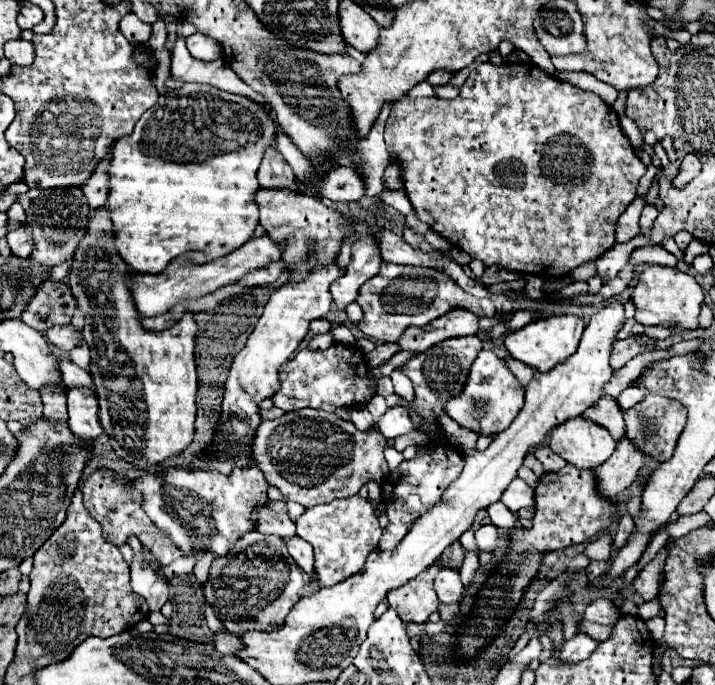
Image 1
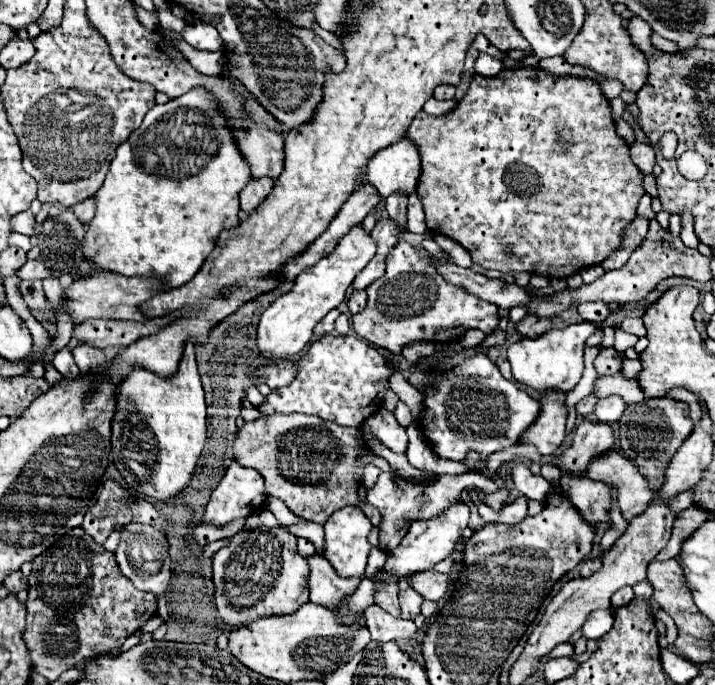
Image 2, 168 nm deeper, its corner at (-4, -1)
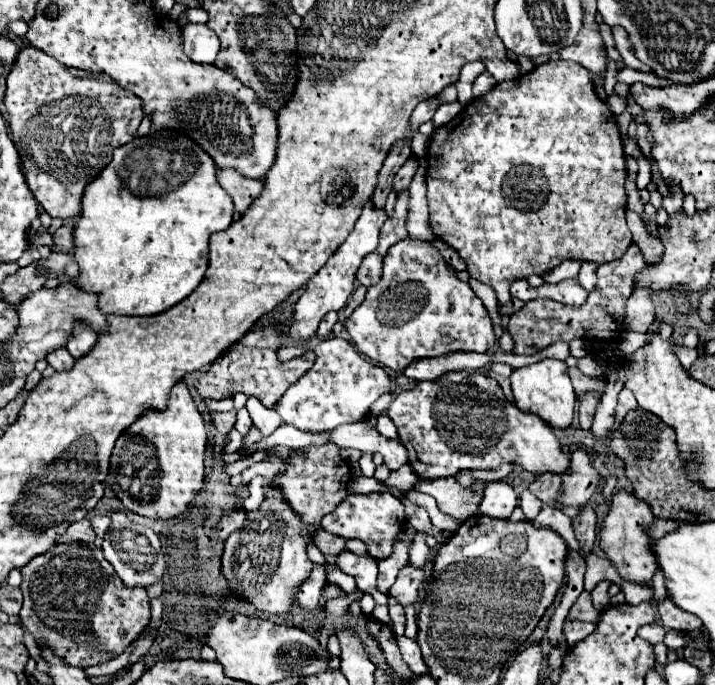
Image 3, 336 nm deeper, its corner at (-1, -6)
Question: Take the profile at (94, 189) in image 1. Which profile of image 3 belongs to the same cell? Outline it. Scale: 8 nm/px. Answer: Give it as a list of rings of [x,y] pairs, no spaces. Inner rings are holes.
[[[67,221],[63,227],[57,229],[57,233],[53,235],[55,239],[55,249],[57,251],[73,251],[73,227],[75,221]]]

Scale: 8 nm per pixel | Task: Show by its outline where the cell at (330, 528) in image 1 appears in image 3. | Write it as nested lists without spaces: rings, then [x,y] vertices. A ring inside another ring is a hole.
[[[349,549],[337,555],[337,567],[355,577],[359,591],[375,593],[375,577],[377,577],[377,561],[369,555],[355,555]]]

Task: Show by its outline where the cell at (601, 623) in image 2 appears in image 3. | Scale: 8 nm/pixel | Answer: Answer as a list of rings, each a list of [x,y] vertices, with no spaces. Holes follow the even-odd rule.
[[[565,621],[565,637],[569,647],[577,645],[585,637],[589,637],[595,631],[595,623],[583,623],[583,621]]]

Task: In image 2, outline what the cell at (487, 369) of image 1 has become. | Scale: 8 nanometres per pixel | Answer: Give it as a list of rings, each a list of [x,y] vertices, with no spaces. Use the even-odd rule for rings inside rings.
[[[480,352],[462,360],[442,380],[436,380],[428,392],[424,392],[424,414],[416,424],[424,442],[436,456],[460,462],[468,456],[468,452],[478,452],[480,464],[486,466],[492,452],[518,444],[538,414],[540,404],[502,378],[498,366]]]

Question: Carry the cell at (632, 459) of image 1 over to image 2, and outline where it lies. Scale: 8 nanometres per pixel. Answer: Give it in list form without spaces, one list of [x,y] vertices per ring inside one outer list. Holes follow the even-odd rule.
[[[566,474],[560,478],[560,486],[570,498],[570,504],[574,504],[588,524],[598,526],[600,522],[608,522],[608,510],[612,504],[610,486],[590,478],[574,478]]]

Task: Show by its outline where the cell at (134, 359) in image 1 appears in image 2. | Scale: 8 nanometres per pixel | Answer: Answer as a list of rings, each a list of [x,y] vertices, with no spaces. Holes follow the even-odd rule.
[[[186,344],[180,368],[174,378],[166,380],[148,370],[132,368],[130,376],[118,388],[118,406],[112,422],[112,460],[130,490],[150,496],[154,500],[168,500],[178,496],[196,472],[196,460],[206,444],[206,404],[200,374],[194,360],[194,344]]]

